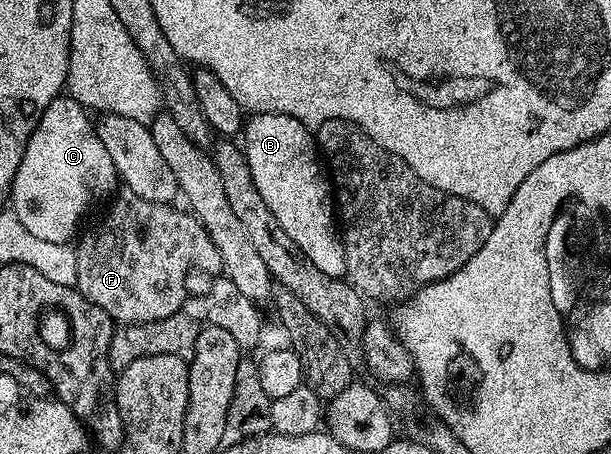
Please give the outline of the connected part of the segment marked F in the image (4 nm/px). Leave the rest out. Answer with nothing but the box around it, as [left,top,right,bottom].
[76,188,208,325]

